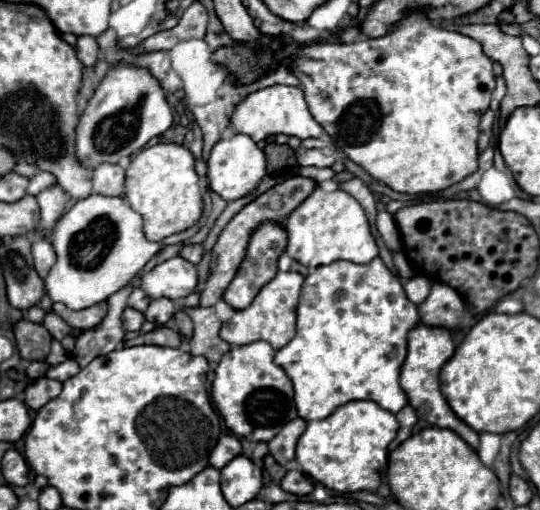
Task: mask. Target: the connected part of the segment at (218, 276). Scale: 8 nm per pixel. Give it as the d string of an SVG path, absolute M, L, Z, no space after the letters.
M290 177L286 179L284 183L278 183L274 185L272 189L268 189L266 193L262 193L260 197L256 197L252 203L248 203L226 227L224 231L220 233L214 249L212 249L212 265L210 265L210 277L206 281L206 287L202 291L202 301L200 305L202 307L208 307L208 305L216 305L216 301L222 299L226 287L230 285L230 281L234 279L244 255L246 255L246 247L248 247L248 241L250 241L250 235L252 231L262 225L262 223L282 223L312 191L316 189L316 181L308 179L308 177Z

